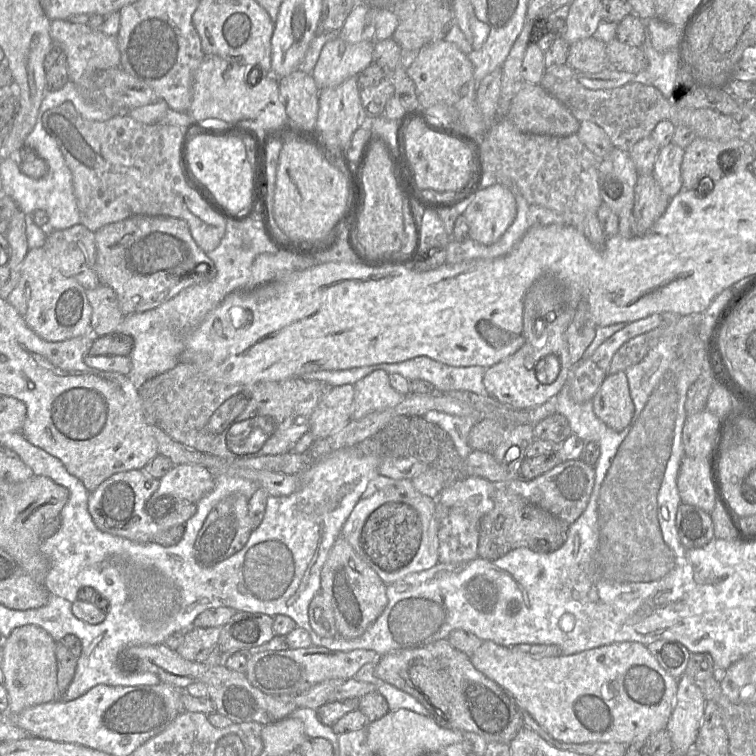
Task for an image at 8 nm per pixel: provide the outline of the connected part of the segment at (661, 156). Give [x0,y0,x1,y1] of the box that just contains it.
[653,143,684,199]

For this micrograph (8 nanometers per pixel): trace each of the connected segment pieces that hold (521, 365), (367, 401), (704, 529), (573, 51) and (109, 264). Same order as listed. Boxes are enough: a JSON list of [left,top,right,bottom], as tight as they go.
[[483,274,581,409],[351,370,405,420],[675,502,715,548],[566,36,610,72],[94,215,217,316]]

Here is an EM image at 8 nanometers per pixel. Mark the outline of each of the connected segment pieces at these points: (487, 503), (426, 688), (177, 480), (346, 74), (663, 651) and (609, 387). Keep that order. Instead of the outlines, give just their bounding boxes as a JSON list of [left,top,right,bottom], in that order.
[[436,476,496,522],[374,639,524,744],[148,465,215,510],[312,37,373,89],[646,639,691,679],[593,371,634,431]]

